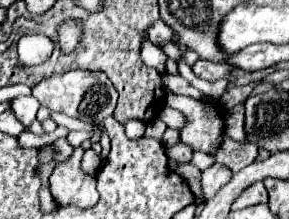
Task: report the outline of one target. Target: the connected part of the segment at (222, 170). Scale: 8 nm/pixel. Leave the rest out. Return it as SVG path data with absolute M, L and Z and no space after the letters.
M212 164L202 172L202 192L204 192L204 202L210 200L224 184L228 184L232 178L232 172L224 164Z

